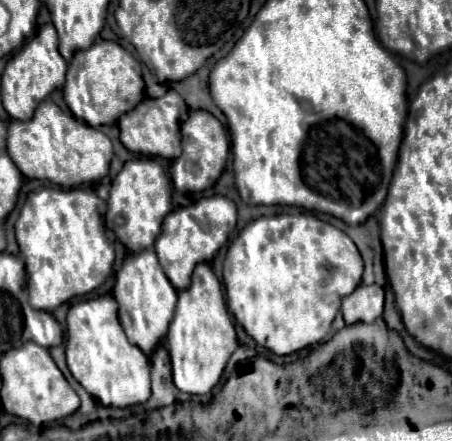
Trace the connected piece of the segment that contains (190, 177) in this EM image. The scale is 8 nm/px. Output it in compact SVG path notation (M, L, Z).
M191 110L189 118L181 124L183 152L172 162L170 176L173 187L179 192L203 192L215 184L221 176L227 156L229 156L229 138L223 124L205 110Z

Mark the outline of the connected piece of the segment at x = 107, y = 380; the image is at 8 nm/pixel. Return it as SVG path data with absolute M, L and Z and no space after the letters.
M115 298L75 302L66 317L66 362L73 378L103 406L127 408L147 402L151 396L149 358L127 340L119 318Z

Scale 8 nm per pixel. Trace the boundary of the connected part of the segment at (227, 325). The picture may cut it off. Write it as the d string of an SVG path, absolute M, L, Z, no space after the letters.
M201 262L193 270L191 286L181 290L181 308L177 300L175 316L166 336L166 348L172 365L172 379L181 392L187 394L207 394L219 382L223 368L231 354L235 352L237 334L233 328L233 320L227 312L221 284L211 272L209 264Z

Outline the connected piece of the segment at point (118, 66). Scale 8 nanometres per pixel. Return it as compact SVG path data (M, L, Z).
M97 40L91 48L78 50L68 65L65 81L65 102L67 102L67 106L75 118L87 122L93 128L97 128L101 124L117 123L121 114L135 108L144 97L145 84L141 78L141 64L125 48L121 48L117 42Z

